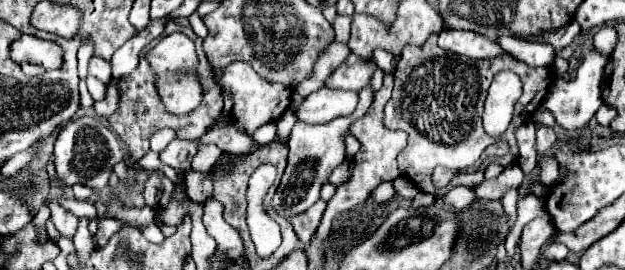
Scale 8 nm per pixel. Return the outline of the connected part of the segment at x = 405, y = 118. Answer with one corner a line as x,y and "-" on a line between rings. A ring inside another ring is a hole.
430,34
430,38
422,46
404,46
394,72
394,92
384,108
384,124
392,130
404,130
408,134
408,144
398,154
398,168
400,174
410,178
422,192
434,196
446,194
446,190
434,190
430,180
432,170
436,166
466,170
478,162
478,158
490,144
494,144
494,138
490,138
482,128
482,108
492,76
500,70
514,71
524,84
522,96
514,106
514,118
508,130
502,134
502,140
506,140
512,148
512,158
516,158
516,130
520,124
530,120
530,116
544,100
548,86
556,78
554,70
531,68
524,62
518,62
510,54
506,54
506,58
492,60
472,60
466,56
458,56
454,52
442,50
436,44
436,34
-
440,138
444,142
440,142

